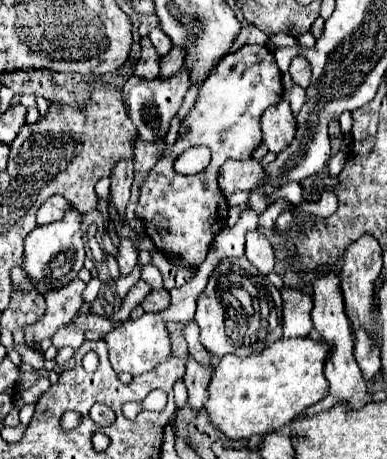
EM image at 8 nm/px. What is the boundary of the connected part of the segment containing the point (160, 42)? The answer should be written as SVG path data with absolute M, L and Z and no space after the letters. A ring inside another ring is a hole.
M153 28L151 34L149 34L149 40L153 42L153 46L155 46L155 50L159 52L159 56L165 56L165 54L173 48L171 38L169 38L161 28Z

